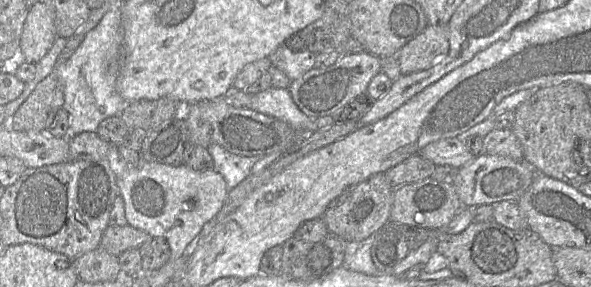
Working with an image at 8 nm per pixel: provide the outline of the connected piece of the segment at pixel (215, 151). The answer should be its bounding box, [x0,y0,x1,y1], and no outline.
[207,144,261,190]

